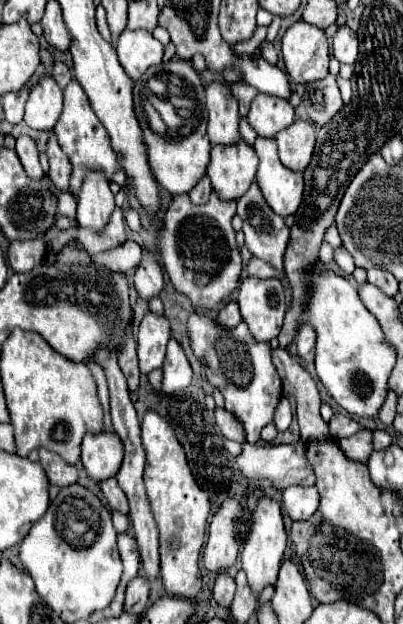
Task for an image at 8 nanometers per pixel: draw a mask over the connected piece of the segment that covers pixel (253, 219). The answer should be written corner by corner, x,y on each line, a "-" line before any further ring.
258,183
250,185
250,191
246,191
246,195
242,195
242,199
238,199
238,215
244,219
244,235
246,235
246,247
250,249
250,253
258,259
268,261
270,265
274,265
280,271
280,279
284,279
284,251
290,239
290,229
286,227
284,219
278,217
268,203
262,199
260,191
256,189

